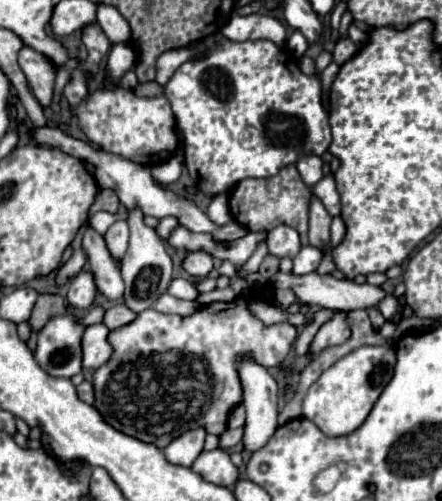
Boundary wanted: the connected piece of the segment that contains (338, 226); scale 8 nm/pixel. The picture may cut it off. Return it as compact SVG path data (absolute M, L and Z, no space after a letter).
M340 216L333 218L330 232L331 236L333 236L333 239L331 240L331 246L336 247L342 242L342 239L346 233L346 226L344 225L344 222Z

